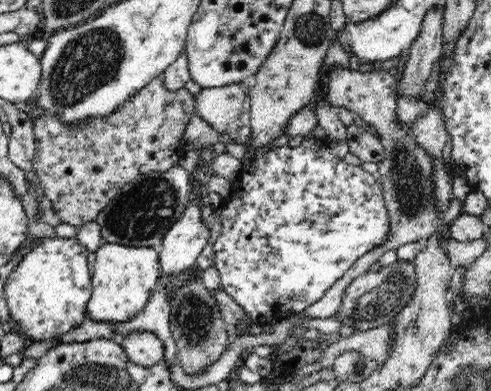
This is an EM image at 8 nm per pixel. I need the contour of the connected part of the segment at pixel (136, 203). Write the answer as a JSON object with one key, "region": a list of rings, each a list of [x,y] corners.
{"region":[[[179,164],[165,172],[148,172],[125,183],[104,209],[97,222],[104,241],[130,247],[153,247],[158,253],[166,232],[180,219],[190,197],[190,175]]]}

